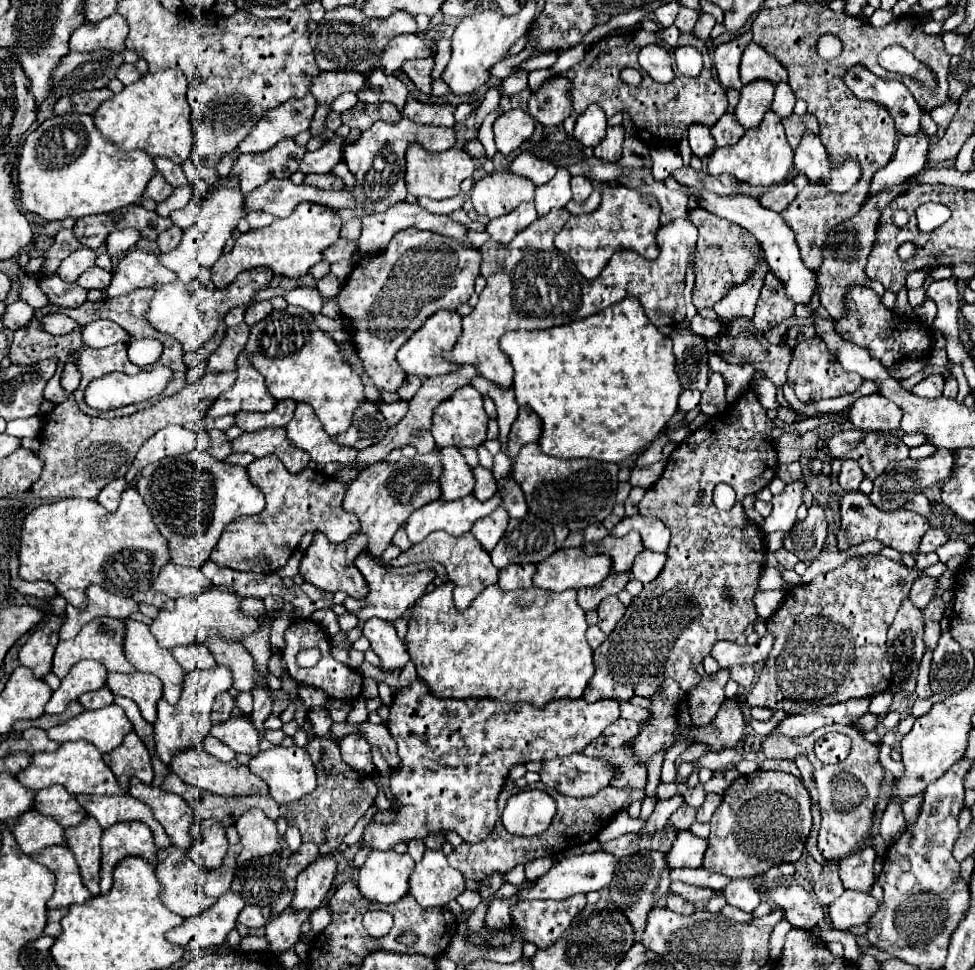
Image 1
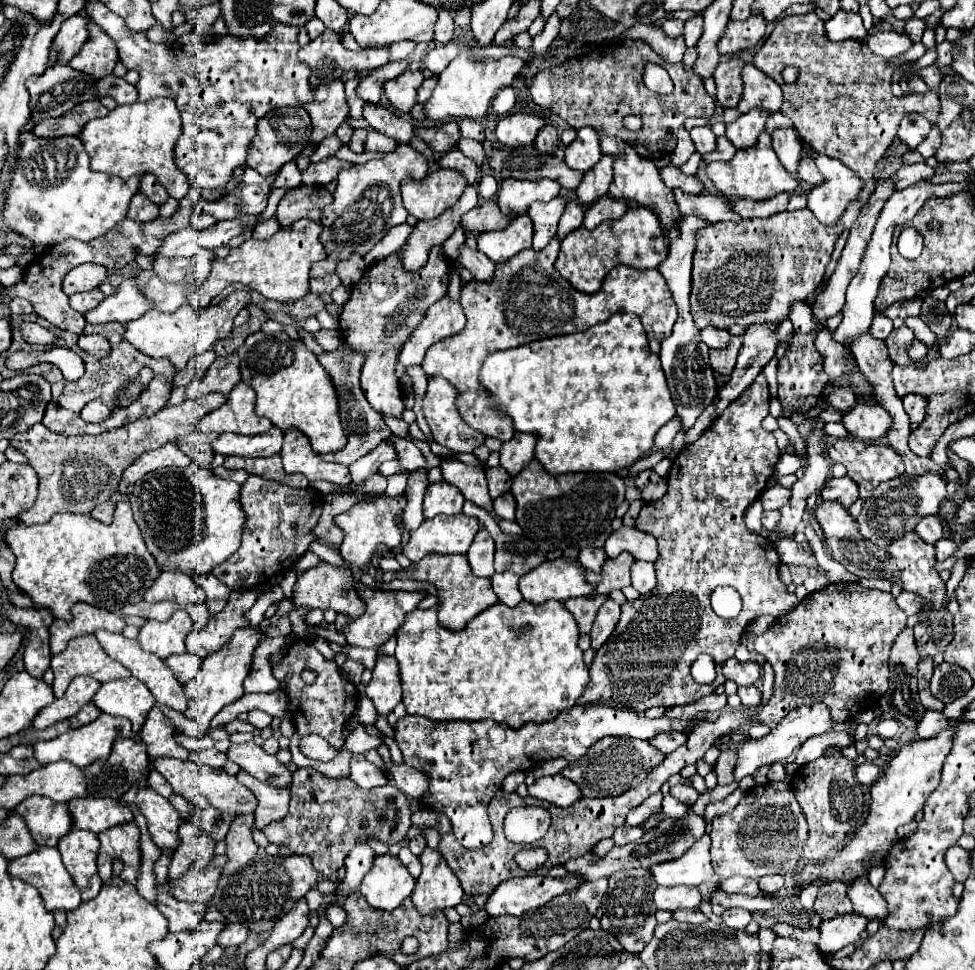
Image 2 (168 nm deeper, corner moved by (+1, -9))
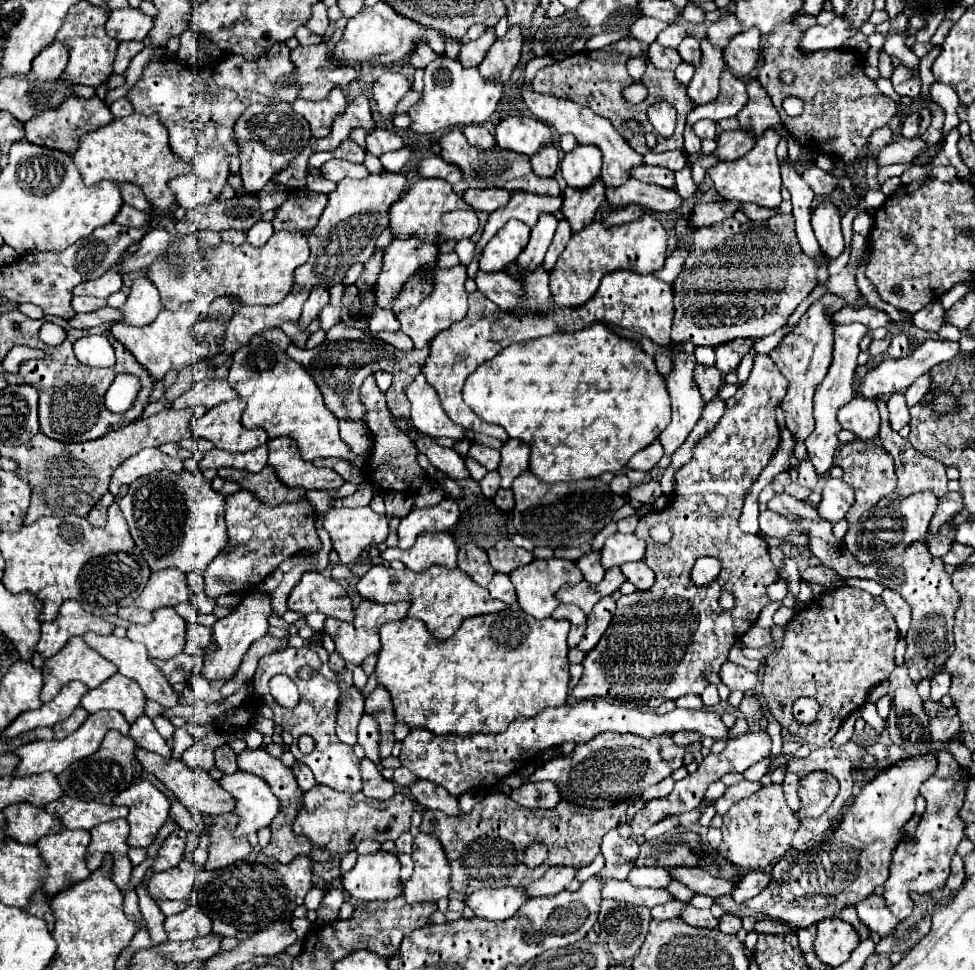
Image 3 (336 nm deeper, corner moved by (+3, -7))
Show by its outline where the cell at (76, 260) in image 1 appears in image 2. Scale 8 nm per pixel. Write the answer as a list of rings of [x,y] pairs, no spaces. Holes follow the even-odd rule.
[[[84,263],[74,267],[66,277],[64,277],[64,291],[68,295],[74,295],[78,291],[88,291],[96,289],[102,281],[108,279],[108,271],[102,265],[94,263]]]

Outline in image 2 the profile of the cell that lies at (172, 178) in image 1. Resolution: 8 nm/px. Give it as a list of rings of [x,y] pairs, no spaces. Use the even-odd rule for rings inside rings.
[[[142,173],[140,175],[140,191],[154,203],[162,205],[168,201],[170,195],[166,195],[166,187],[152,175],[152,173]]]

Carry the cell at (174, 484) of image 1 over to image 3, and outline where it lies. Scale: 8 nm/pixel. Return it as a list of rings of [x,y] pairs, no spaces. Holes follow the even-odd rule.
[[[158,471],[136,479],[118,501],[136,547],[144,553],[152,571],[178,569],[202,573],[206,565],[228,545],[224,525],[224,497],[212,491],[202,473]]]

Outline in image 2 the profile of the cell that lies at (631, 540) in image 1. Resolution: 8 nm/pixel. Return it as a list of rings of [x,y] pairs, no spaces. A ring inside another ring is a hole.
[[[620,553],[614,559],[606,559],[602,565],[602,573],[590,573],[586,571],[586,581],[596,583],[596,589],[592,595],[610,595],[614,589],[622,589],[630,585],[630,567],[634,563],[634,557],[630,553]]]

